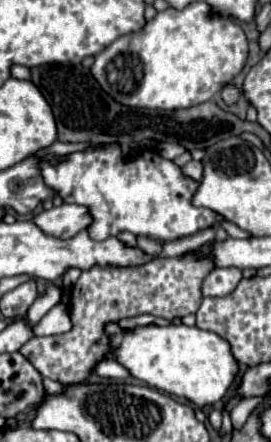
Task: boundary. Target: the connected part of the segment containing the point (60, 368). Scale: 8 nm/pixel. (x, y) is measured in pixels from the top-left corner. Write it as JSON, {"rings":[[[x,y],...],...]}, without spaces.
{"rings":[[[160,258],[160,262],[148,262],[144,270],[84,270],[80,274],[80,282],[76,280],[72,288],[72,300],[70,300],[70,318],[74,322],[74,328],[66,334],[58,336],[42,336],[42,338],[30,338],[22,348],[20,354],[46,378],[58,380],[62,384],[76,384],[84,382],[88,374],[92,372],[92,366],[108,354],[108,338],[104,334],[106,322],[118,322],[120,318],[132,318],[138,314],[154,314],[162,318],[182,318],[186,314],[194,314],[200,306],[198,302],[198,286],[206,278],[206,274],[212,270],[212,266],[204,266],[204,262],[188,262],[184,258]]]}

